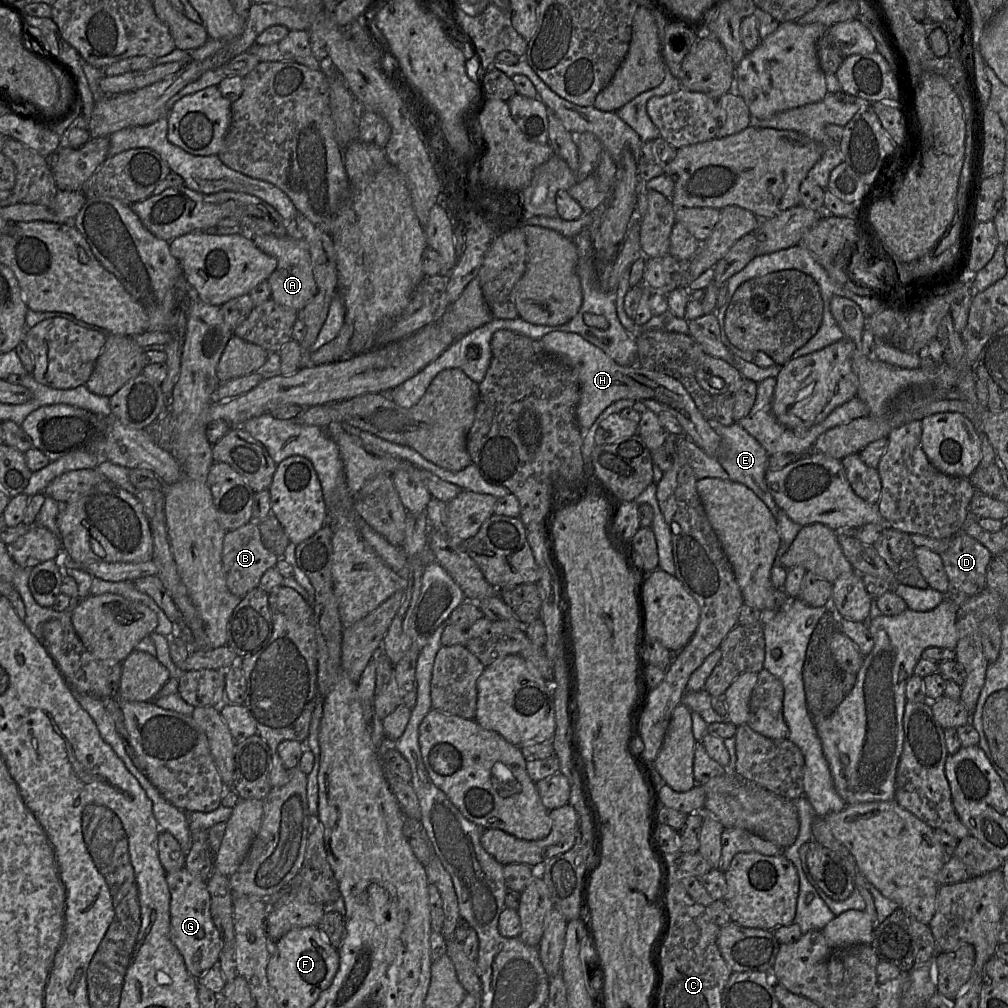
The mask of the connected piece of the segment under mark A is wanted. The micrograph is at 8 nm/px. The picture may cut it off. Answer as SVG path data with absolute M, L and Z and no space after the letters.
M293 233L284 237L254 235L253 241L261 251L277 259L277 267L267 279L271 298L278 304L300 313L316 292L316 282L307 245Z

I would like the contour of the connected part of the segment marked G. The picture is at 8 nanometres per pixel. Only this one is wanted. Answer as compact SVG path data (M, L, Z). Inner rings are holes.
M185 867L166 873L166 881L170 892L170 939L183 957L188 972L197 979L219 964L221 952L221 937L212 920L207 882L193 876Z

